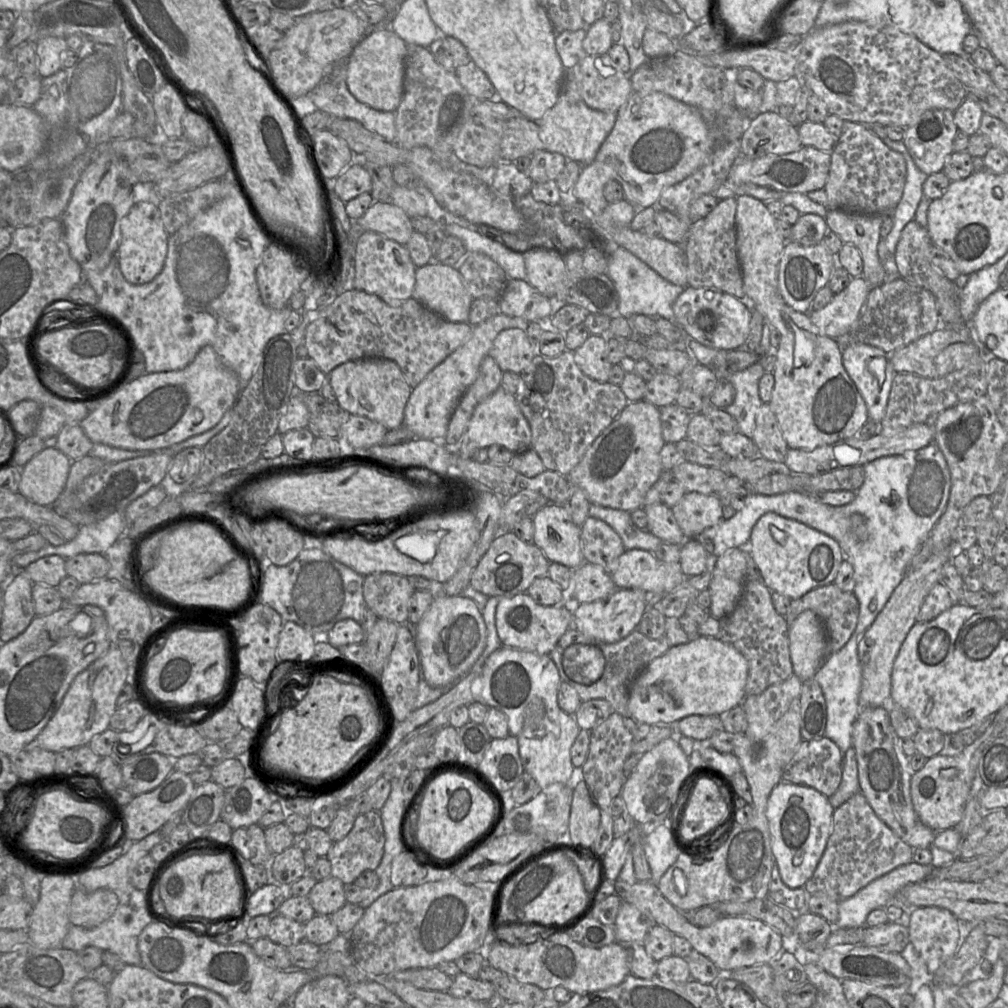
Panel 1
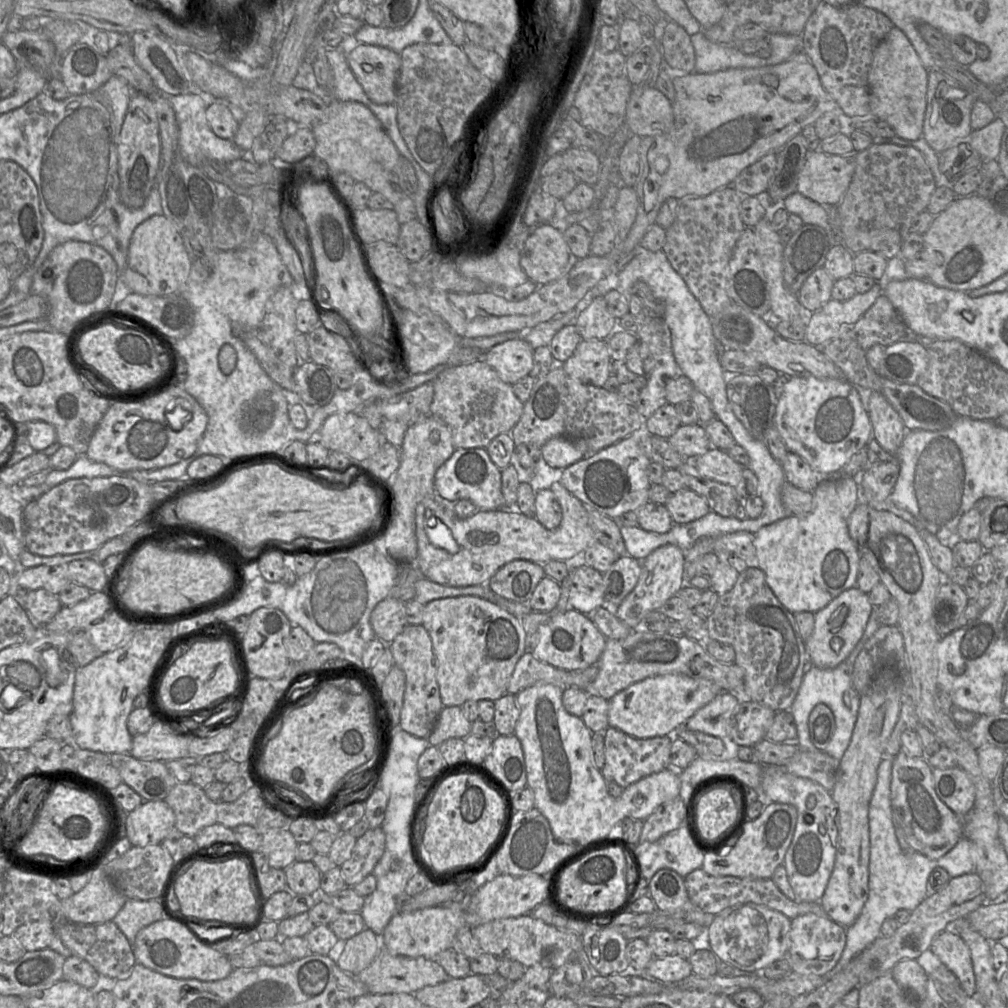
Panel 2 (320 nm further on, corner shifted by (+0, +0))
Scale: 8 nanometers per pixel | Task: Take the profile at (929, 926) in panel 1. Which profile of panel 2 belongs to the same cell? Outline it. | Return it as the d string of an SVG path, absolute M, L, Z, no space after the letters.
M946 929L933 939L929 950L957 977L965 993L973 996L976 992L975 975L970 950L964 940Z

